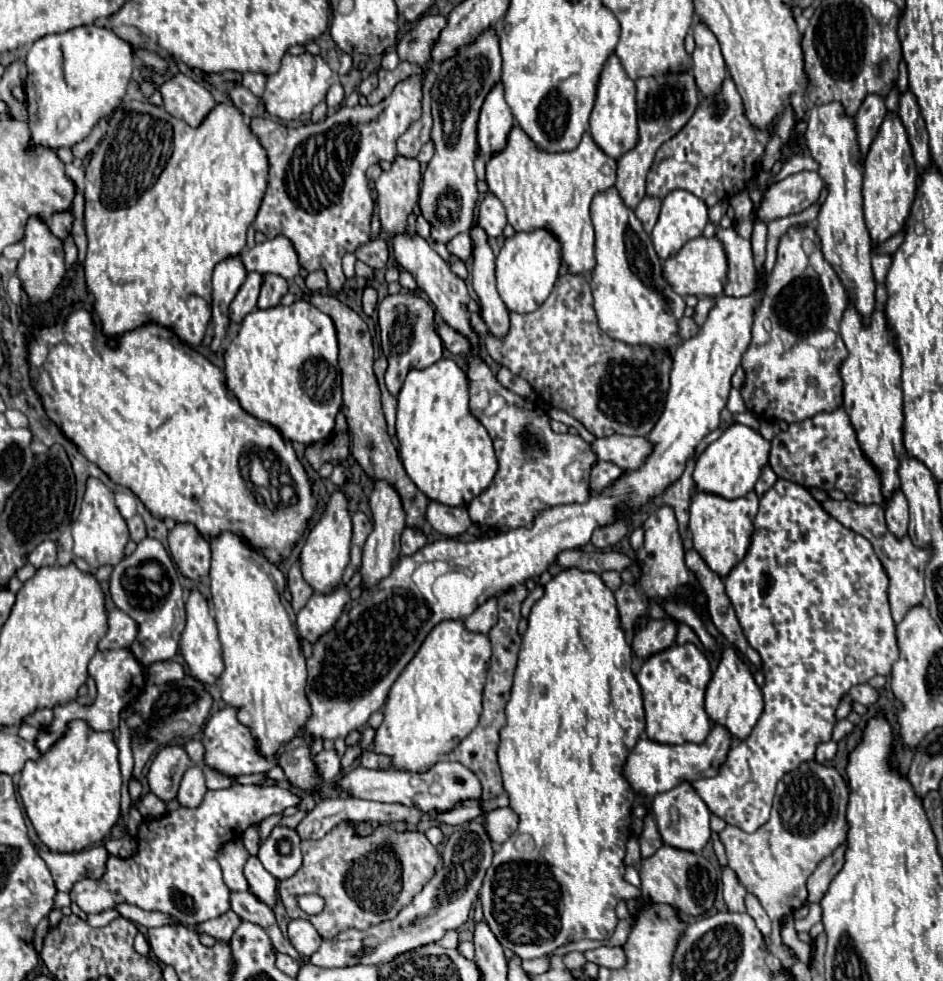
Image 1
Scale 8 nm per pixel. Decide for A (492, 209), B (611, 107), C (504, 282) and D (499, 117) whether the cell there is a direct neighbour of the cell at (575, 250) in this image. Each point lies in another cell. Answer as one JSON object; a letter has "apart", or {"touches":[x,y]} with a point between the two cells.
{"A":{"touches":[502,204]},"B":{"touches":[600,147]},"C":{"touches":[551,232]},"D":{"touches":[505,143]}}

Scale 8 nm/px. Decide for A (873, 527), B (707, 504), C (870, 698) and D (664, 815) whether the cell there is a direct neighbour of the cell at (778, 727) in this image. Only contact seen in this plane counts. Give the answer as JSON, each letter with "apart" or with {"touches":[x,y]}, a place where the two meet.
{"A":{"touches":[874,553]},"B":{"touches":[749,541]},"C":{"touches":[856,685]},"D":{"touches":[701,798]}}

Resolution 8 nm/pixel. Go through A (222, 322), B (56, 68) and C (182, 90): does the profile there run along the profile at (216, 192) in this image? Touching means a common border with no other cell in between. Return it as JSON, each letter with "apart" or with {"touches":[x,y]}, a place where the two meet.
{"A":{"touches":[211,281]},"B":{"touches":[115,107]},"C":{"touches":[186,121]}}

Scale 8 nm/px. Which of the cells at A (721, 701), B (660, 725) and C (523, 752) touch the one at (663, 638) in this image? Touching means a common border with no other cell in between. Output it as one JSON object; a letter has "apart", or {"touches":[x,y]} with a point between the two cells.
{"A":"apart","B":{"touches":[659,651]},"C":{"touches":[631,646]}}

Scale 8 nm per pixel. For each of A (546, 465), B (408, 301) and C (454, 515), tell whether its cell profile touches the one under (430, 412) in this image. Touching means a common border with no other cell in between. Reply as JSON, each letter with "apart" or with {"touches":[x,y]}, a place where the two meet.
{"A":{"touches":[495,456]},"B":{"touches":[416,368]},"C":{"touches":[446,504]}}

